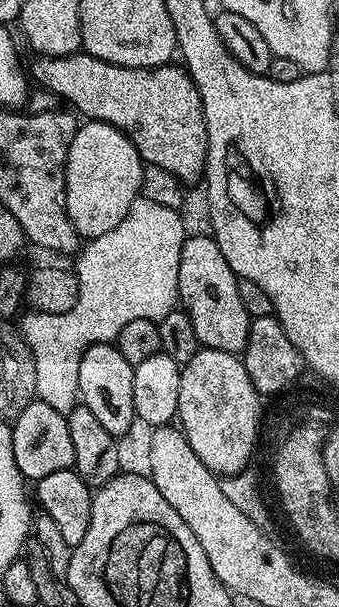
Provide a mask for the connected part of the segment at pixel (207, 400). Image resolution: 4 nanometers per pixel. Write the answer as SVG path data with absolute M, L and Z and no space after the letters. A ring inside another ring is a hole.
M208 347L200 349L192 360L182 364L181 394L177 396L177 405L178 426L189 441L193 453L197 453L197 457L206 460L211 467L218 467L219 471L235 471L242 466L251 450L251 440L255 434L255 412L261 407L261 396L256 391L253 381L249 381L249 373L240 356Z

